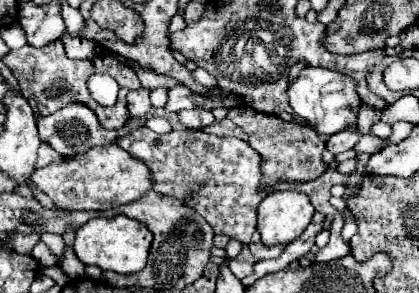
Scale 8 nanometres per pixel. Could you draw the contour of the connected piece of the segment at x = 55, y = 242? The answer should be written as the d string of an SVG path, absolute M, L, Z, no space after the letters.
M42 234L42 238L40 238L48 248L50 248L50 252L52 254L56 254L59 260L59 265L60 265L60 260L62 260L62 254L64 254L64 240L58 236L58 234Z

